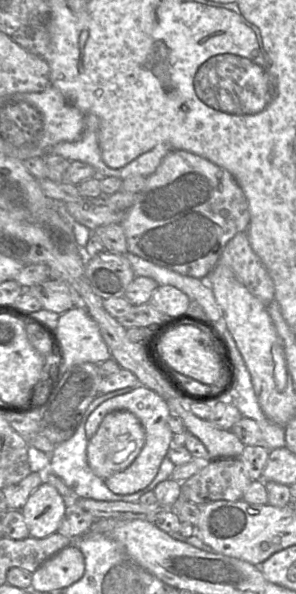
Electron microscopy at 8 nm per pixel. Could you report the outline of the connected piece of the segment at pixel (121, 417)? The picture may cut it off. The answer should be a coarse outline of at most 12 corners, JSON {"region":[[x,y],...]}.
{"region":[[128,410],[108,413],[87,443],[102,479],[141,452],[144,427]]}

